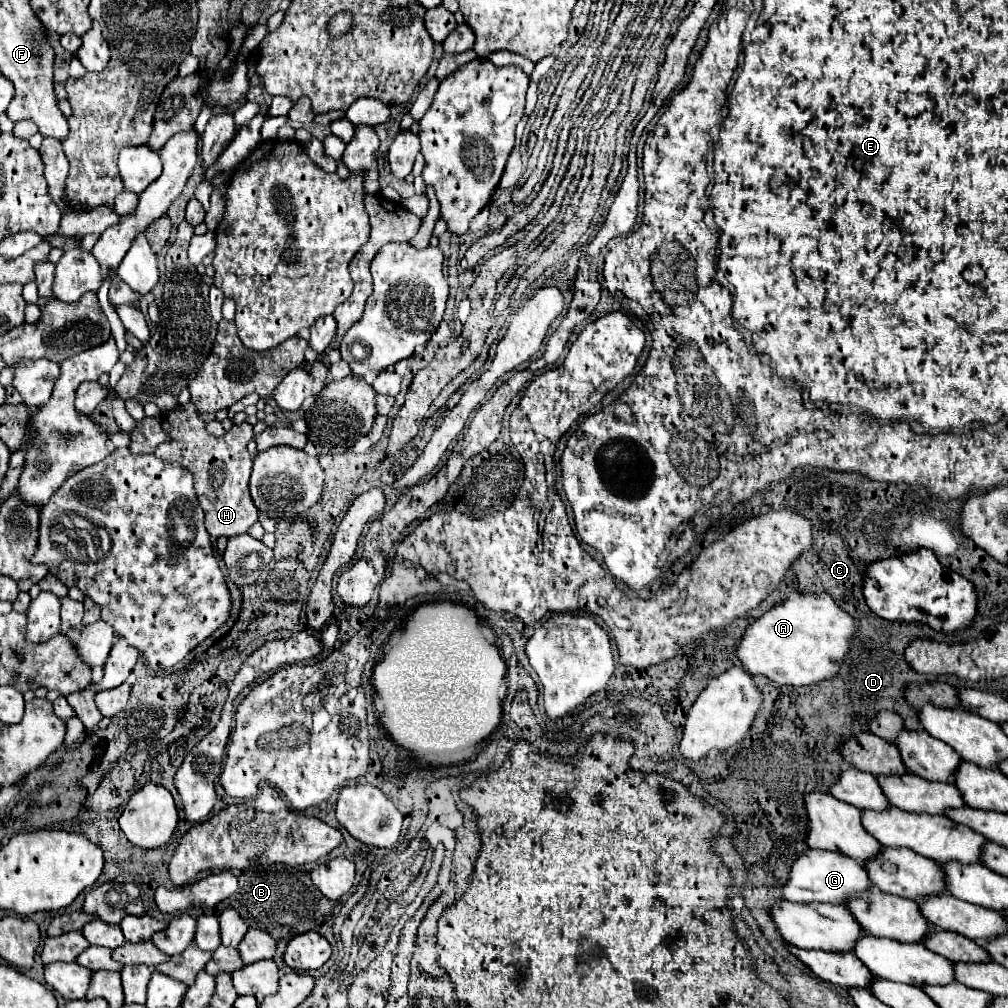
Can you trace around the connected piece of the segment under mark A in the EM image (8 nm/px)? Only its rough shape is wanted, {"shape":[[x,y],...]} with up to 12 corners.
{"shape":[[792,590],[734,654],[778,686],[832,678],[856,620]]}

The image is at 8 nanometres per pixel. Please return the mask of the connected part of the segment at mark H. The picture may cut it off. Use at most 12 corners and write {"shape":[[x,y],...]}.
{"shape":[[194,404],[162,418],[154,454],[194,476],[212,538],[258,520],[252,426],[214,438]]}

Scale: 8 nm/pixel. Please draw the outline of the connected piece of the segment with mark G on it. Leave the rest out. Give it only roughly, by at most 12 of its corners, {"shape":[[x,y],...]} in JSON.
{"shape":[[804,850],[778,886],[790,902],[844,904],[870,890],[866,870]]}

